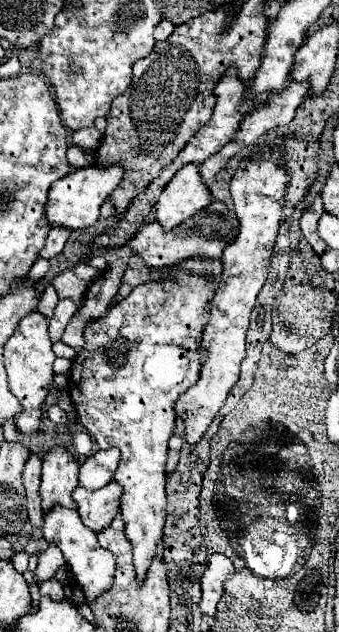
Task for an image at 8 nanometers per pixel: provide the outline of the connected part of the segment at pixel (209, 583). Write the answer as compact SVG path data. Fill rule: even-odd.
M213 554L209 558L209 564L207 564L207 570L201 578L201 590L203 590L203 598L201 598L201 604L199 608L203 610L203 614L207 616L215 616L215 608L217 608L217 602L221 600L223 592L225 592L225 580L229 578L229 574L235 572L235 566L233 562L223 556L223 554Z

